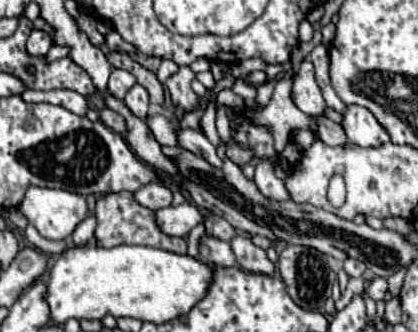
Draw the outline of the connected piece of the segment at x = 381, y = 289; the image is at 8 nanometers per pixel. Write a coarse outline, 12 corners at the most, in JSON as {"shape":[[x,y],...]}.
{"shape":[[376,276],[368,286],[372,300],[384,300],[388,284]]}

